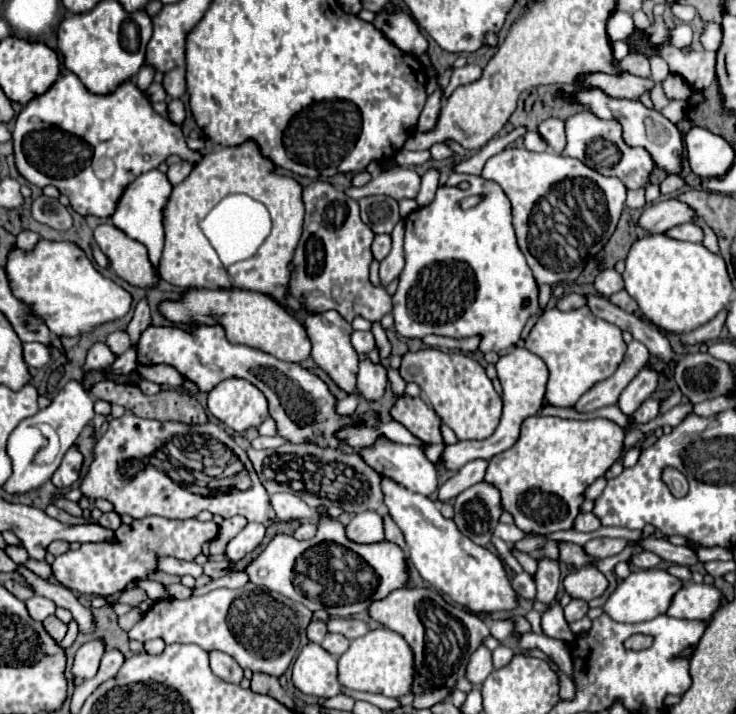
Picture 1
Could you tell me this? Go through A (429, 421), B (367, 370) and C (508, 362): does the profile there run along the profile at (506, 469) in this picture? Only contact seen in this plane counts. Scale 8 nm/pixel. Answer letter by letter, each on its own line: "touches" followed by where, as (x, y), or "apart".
A: apart
B: apart
C: touches (517, 436)

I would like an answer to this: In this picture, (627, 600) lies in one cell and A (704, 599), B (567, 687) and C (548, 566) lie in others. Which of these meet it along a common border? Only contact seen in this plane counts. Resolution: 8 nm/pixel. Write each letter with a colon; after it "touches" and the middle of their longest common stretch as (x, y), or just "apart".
A: touches (672, 598)
B: apart
C: apart

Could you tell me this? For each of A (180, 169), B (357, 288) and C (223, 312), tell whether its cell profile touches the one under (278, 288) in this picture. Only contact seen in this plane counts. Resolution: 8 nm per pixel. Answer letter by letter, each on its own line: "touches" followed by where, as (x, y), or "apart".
A: touches (185, 178)
B: touches (297, 244)
C: touches (265, 295)

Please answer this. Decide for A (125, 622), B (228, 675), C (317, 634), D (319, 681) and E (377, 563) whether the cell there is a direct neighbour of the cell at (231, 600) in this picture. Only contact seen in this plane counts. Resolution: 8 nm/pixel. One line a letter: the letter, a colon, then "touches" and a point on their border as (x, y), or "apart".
A: touches (136, 623)
B: touches (228, 655)
C: touches (307, 628)
D: touches (296, 653)
E: touches (282, 595)

